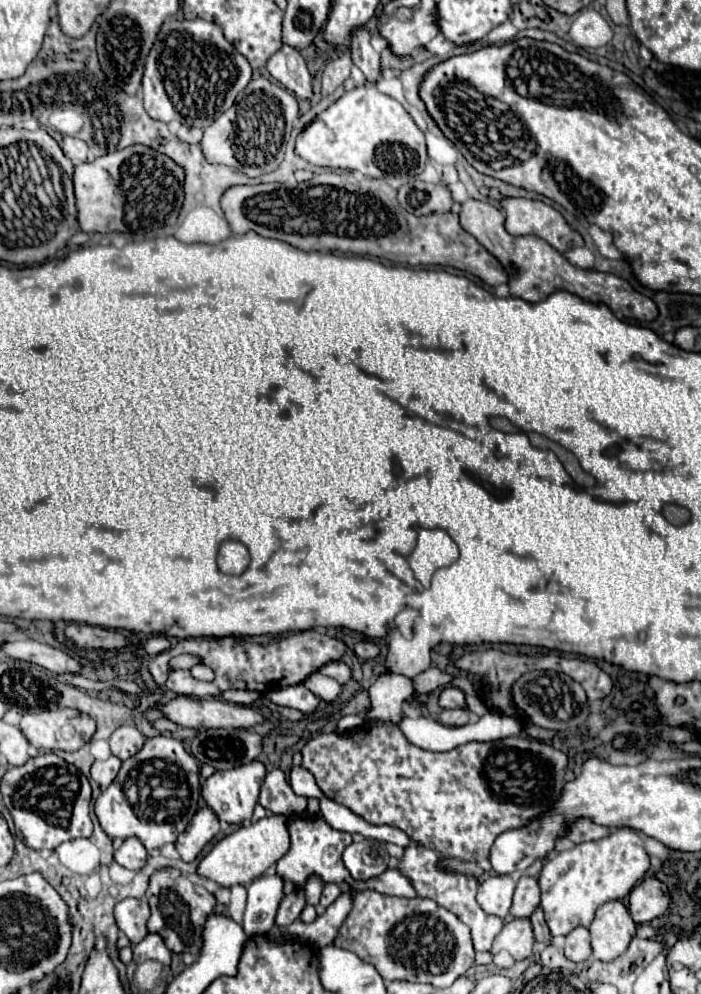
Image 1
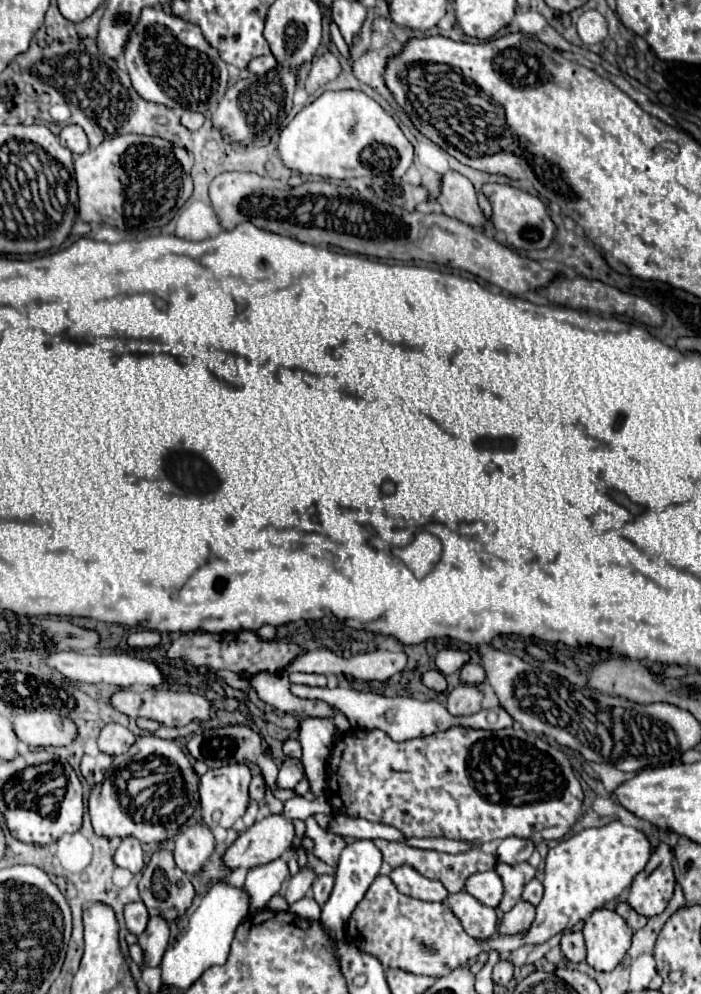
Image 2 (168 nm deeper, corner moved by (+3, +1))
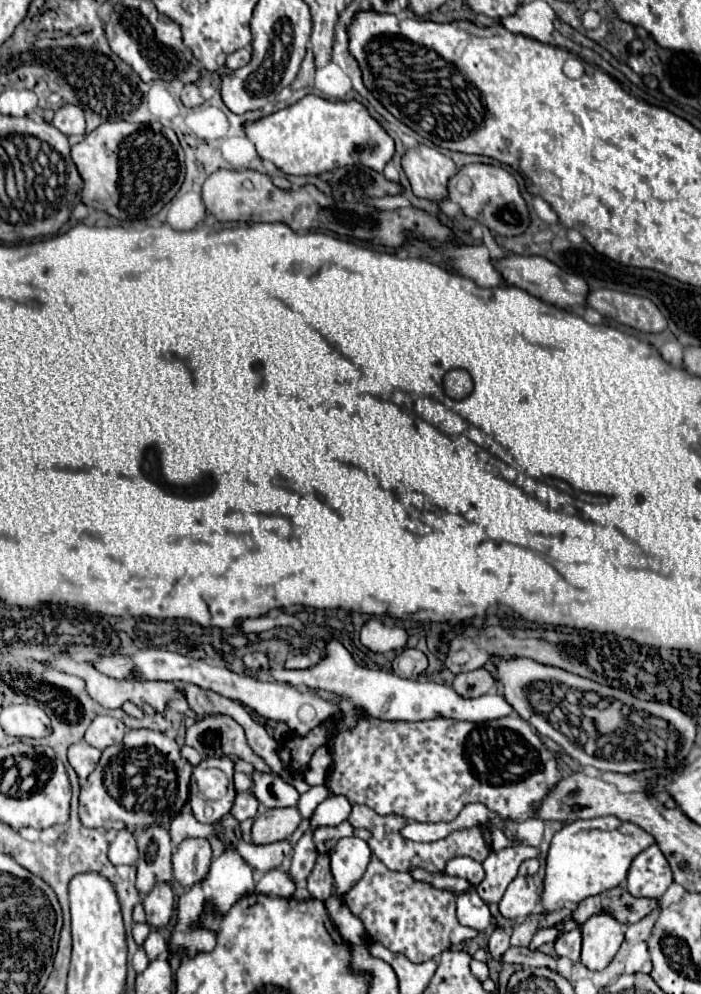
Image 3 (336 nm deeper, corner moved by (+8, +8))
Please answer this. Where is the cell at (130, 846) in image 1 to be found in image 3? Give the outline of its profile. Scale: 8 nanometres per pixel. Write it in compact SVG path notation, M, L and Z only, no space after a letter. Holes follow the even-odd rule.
M123 829L109 845L109 861L113 865L133 865L137 861L137 843L131 831Z

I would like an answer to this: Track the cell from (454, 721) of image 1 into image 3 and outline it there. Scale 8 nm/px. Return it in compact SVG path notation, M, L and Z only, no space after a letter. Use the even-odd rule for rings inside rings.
M475 669L475 671L469 671L469 673L459 673L453 679L453 689L457 691L457 695L461 695L465 699L481 697L481 695L493 691L493 687L495 687L495 679L485 669Z

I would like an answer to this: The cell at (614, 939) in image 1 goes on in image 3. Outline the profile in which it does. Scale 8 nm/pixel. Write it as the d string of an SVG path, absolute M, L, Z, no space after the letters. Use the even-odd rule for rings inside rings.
M599 913L599 915L591 915L583 927L583 949L581 949L581 963L585 967L589 967L591 971L601 971L605 969L615 953L619 951L621 943L623 943L623 925L607 915L607 913Z

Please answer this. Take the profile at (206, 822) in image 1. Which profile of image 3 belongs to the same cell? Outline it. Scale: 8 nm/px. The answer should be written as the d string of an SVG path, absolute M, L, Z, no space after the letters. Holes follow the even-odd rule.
M183 839L173 853L173 877L183 887L201 881L211 865L211 845L207 839Z

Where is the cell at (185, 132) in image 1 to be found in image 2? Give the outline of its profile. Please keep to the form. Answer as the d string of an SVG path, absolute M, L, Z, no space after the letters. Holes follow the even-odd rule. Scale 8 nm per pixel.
M186 112L186 114L182 116L182 124L184 124L186 128L190 128L190 130L196 130L196 128L200 128L200 126L204 124L204 116L198 114L198 112Z

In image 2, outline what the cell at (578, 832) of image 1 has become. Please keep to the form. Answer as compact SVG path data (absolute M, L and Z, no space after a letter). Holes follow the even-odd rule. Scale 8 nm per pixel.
M454 726L454 728L448 728L446 732L436 732L432 736L414 738L408 742L394 742L382 730L350 730L334 744L328 766L330 766L330 780L336 780L336 794L342 800L342 812L346 812L350 816L366 818L370 822L380 822L380 824L388 824L388 826L392 824L394 828L398 828L404 834L414 836L414 838L444 836L444 838L452 838L452 840L470 840L474 844L484 844L484 842L492 842L492 840L508 838L508 836L526 838L526 840L528 838L532 838L532 840L560 840L582 812L584 794L582 794L580 782L576 780L576 776L572 772L572 766L570 766L566 754L560 748L554 748L548 742L544 742L542 738L538 738L538 734L524 732L522 728L518 728L518 730L516 728L474 730L474 728Z

